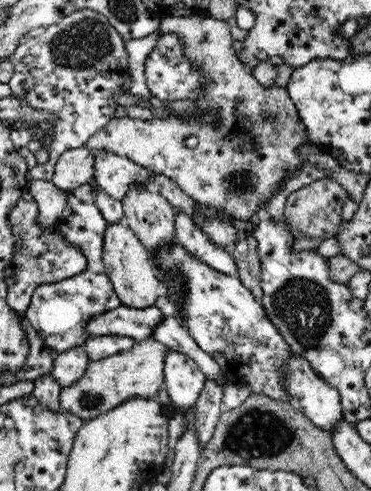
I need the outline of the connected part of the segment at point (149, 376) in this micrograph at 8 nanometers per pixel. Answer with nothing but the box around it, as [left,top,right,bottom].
[60,338,167,421]

